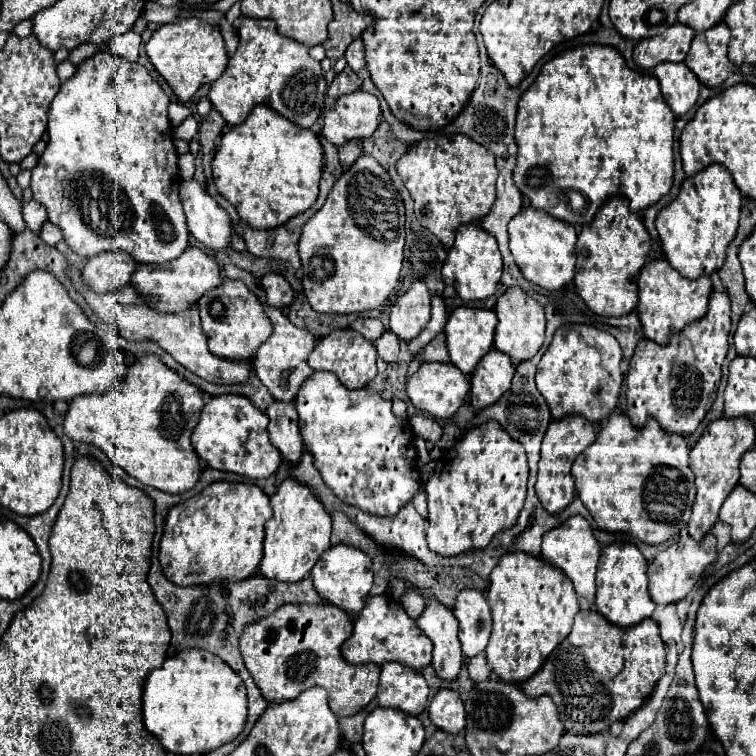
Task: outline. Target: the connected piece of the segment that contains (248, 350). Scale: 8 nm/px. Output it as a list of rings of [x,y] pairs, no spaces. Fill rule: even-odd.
[[[224,278],[218,288],[206,292],[198,300],[198,310],[210,352],[224,360],[248,362],[256,354],[256,348],[260,348],[260,344],[264,344],[272,334],[272,322],[268,320],[260,300],[240,280]]]

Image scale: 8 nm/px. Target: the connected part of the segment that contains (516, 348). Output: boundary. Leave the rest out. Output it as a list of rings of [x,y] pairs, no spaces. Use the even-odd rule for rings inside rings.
[[[508,288],[498,298],[494,310],[498,316],[498,326],[494,332],[494,348],[508,354],[514,362],[530,360],[544,342],[544,328],[546,328],[544,308],[534,298],[526,296],[520,288]]]

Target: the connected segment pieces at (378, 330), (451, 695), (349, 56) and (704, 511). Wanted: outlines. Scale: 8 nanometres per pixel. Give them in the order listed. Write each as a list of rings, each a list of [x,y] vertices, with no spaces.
[[[356,318],[356,320],[350,324],[350,328],[356,330],[356,332],[360,332],[364,338],[368,338],[368,340],[372,340],[372,342],[378,340],[380,334],[384,332],[382,322],[376,320],[376,318]]]
[[[438,690],[428,708],[430,720],[436,728],[458,734],[464,730],[464,704],[454,690]]]
[[[356,38],[350,46],[348,46],[348,50],[346,50],[346,60],[348,60],[348,66],[354,70],[354,72],[360,72],[364,66],[366,66],[366,62],[364,62],[364,44],[362,44],[362,38]]]
[[[720,418],[714,420],[696,446],[690,450],[690,464],[696,474],[696,504],[688,522],[690,536],[702,540],[718,520],[718,510],[726,496],[738,486],[740,460],[754,446],[754,424],[748,418]]]

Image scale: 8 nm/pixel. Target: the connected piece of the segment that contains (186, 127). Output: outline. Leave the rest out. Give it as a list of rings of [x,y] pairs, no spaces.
[[[188,116],[188,118],[174,130],[174,134],[176,134],[178,138],[182,138],[182,140],[192,140],[192,138],[196,136],[196,130],[198,130],[198,122],[194,120],[194,116]]]

